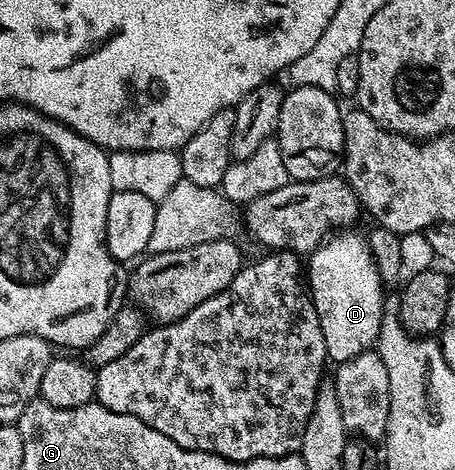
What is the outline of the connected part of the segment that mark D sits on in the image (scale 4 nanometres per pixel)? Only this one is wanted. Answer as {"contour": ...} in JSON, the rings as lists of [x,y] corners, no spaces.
{"contour":[[[332,232],[311,252],[308,260],[311,262],[305,265],[305,281],[317,311],[321,335],[325,335],[327,355],[335,363],[370,350],[378,342],[383,318],[385,282],[379,277],[368,238],[355,232]]]}

